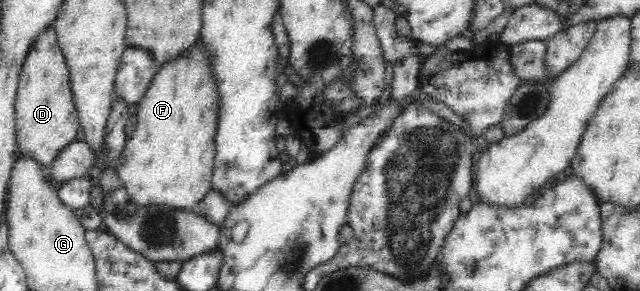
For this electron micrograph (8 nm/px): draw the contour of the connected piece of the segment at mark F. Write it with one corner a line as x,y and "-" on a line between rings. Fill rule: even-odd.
199,38
188,53
174,62
160,66
149,89
146,90
145,97
142,97
137,105
135,132
125,142
123,151
117,158
118,178
126,184
129,200
138,206
168,207
170,210
190,212
193,205
204,201
212,189
218,111
216,87
212,83
208,60
201,50

